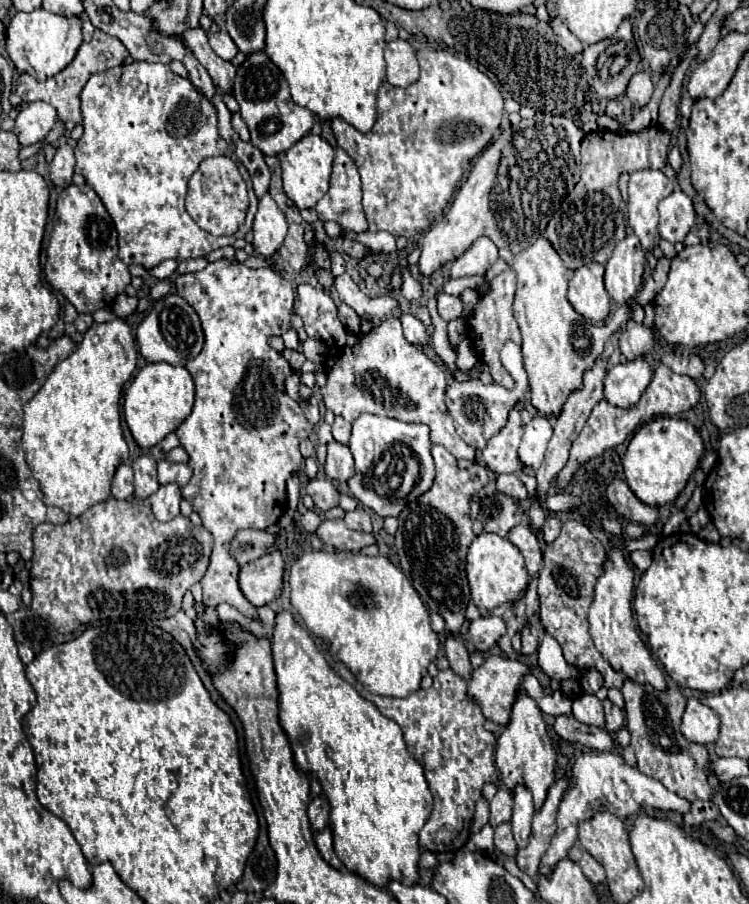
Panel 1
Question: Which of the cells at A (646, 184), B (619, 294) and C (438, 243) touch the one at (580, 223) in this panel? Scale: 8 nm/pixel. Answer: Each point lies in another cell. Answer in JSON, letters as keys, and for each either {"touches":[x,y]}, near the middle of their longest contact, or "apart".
{"A":{"touches":[646,169]},"B":{"touches":[615,247]},"C":{"touches":[570,188]}}

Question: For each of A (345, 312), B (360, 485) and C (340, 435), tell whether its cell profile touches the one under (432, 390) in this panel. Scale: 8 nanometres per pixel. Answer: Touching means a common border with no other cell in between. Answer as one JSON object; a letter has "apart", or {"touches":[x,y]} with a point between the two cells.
{"A":{"touches":[343,323]},"B":{"touches":[400,421]},"C":{"touches":[344,418]}}

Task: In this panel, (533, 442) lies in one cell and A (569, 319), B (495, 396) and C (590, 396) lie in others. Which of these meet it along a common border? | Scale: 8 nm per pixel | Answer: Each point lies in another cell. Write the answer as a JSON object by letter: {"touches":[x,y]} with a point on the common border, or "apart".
{"A":{"touches":[544,415]},"B":"apart","C":{"touches":[547,444]}}

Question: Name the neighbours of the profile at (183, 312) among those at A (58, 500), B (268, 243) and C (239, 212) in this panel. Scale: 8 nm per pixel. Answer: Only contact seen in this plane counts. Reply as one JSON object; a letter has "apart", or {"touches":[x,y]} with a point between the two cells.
{"A":{"touches":[135,344]},"B":"apart","C":"apart"}

